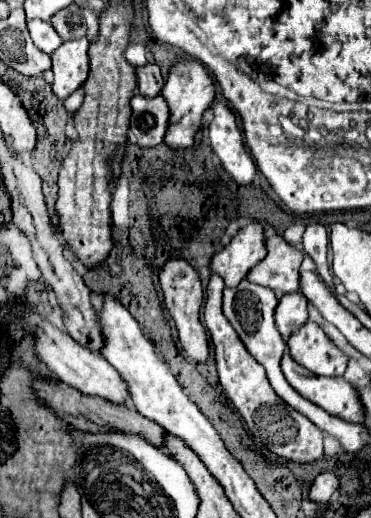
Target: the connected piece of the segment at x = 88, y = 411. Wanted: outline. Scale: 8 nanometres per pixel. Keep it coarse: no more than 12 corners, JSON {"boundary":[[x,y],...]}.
{"boundary":[[38,380],[36,396],[70,426],[130,432],[164,448],[166,430],[122,404]]}

